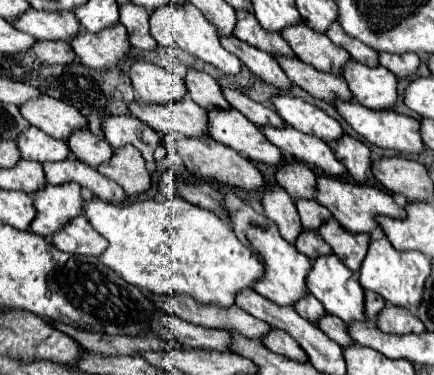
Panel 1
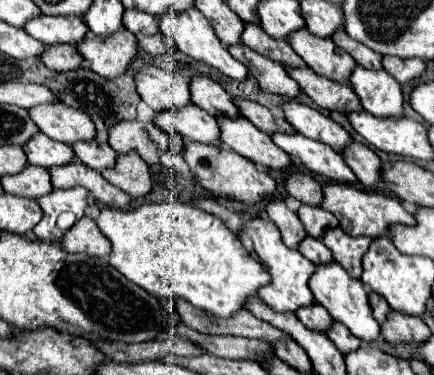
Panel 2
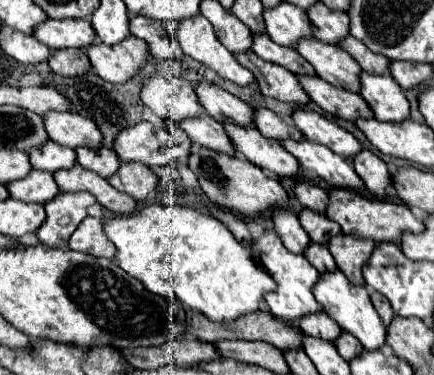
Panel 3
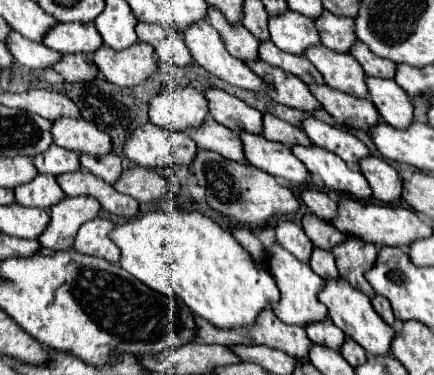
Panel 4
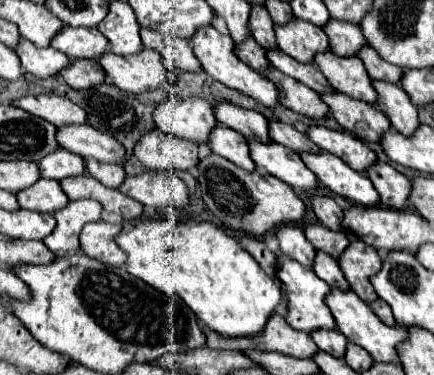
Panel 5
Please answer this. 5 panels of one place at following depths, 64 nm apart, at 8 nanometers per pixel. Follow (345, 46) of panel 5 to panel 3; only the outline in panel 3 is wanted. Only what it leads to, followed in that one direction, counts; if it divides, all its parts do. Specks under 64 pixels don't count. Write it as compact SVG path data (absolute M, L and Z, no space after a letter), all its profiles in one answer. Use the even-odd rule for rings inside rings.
M322 2L316 4L316 8L312 8L312 12L308 12L308 18L312 20L314 38L322 40L324 44L340 46L344 36L348 38L348 34L350 34L350 18L346 16L346 12L330 10Z

